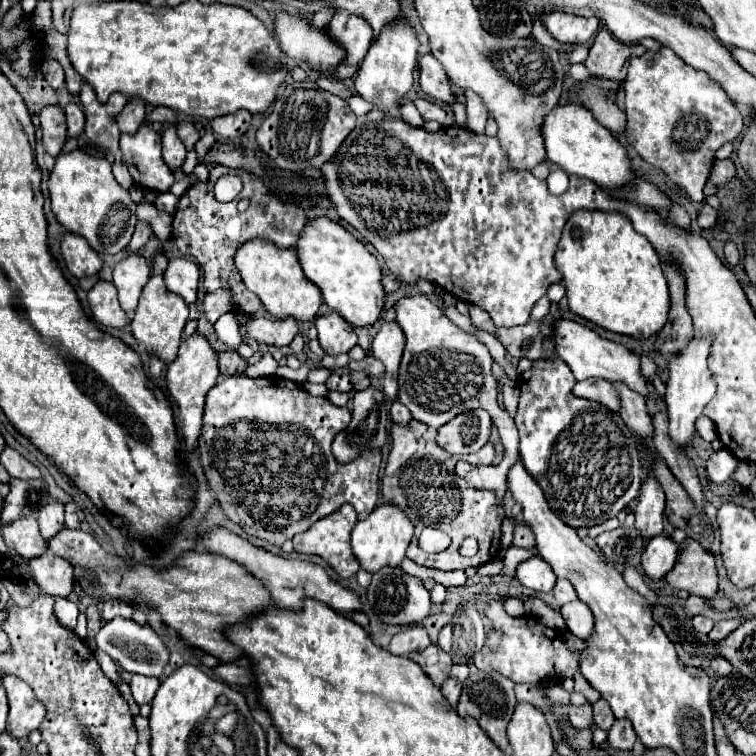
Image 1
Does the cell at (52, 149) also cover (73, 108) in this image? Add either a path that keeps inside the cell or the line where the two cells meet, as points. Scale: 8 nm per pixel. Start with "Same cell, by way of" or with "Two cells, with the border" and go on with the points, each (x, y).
Two cells, with the border (64, 109), (65, 117), (67, 120), (67, 133), (69, 138)

